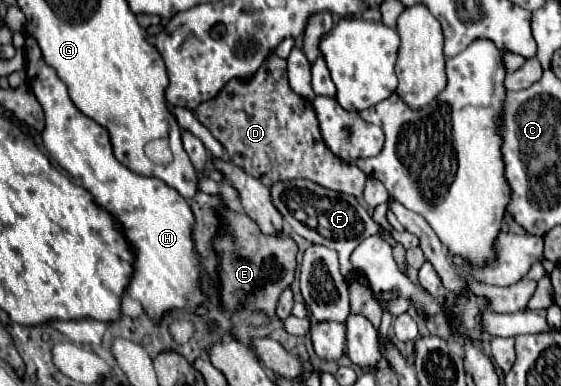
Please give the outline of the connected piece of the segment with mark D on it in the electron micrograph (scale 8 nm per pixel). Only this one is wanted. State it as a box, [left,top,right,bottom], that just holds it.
[194,54,366,198]

